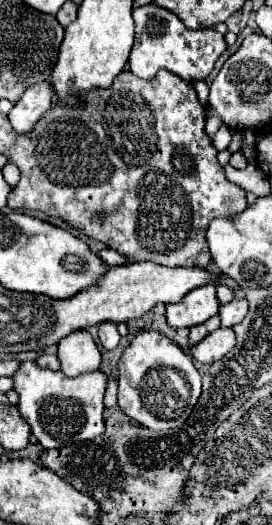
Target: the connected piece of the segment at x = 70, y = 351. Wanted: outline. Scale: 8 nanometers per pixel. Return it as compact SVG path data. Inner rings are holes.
M74 331L58 343L58 359L66 377L90 373L100 367L100 351L86 331Z

